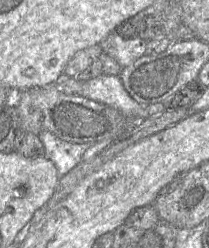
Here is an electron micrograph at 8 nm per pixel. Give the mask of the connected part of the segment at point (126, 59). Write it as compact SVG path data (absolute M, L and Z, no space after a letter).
M112 32L101 43L104 55L113 58L124 68L147 54L147 41L141 38L124 38Z

